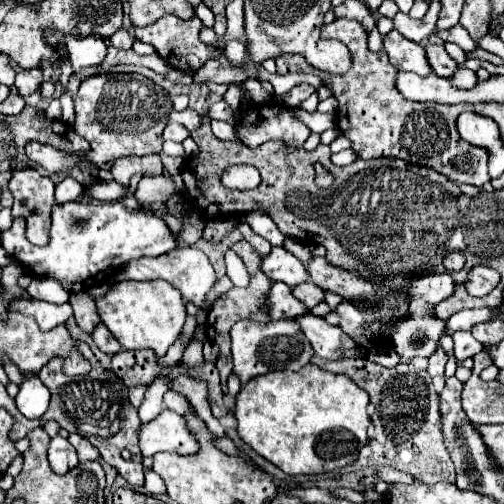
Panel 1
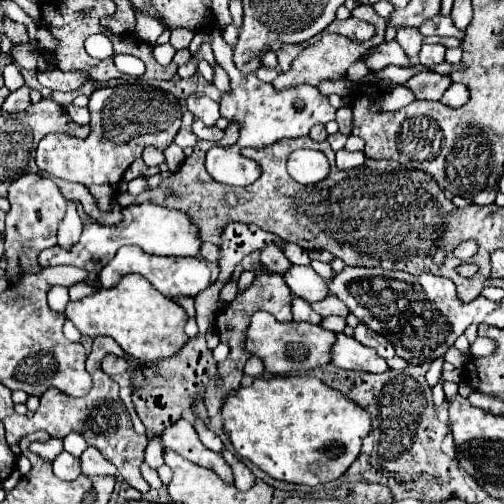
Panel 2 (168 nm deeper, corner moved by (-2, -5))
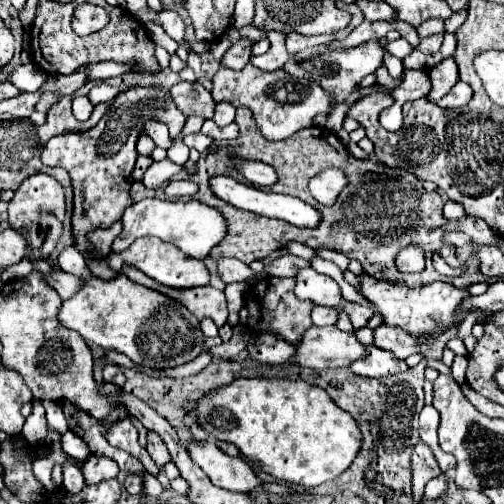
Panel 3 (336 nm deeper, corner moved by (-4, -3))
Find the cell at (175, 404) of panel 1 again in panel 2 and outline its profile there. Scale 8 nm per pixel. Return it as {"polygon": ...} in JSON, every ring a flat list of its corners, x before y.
{"polygon":[[199,416,195,418,195,430,197,430,201,442,203,442,209,450,213,450,213,452,221,452,221,448,223,448,221,438,219,438,217,434,213,434,213,432,205,426,205,422,203,422]]}

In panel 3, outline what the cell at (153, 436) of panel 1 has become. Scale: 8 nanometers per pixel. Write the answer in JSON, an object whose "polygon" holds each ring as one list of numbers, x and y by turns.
{"polygon":[[187,442,187,452,219,488,231,492,253,492,263,486,263,480,257,478,243,458,231,458,211,442]]}

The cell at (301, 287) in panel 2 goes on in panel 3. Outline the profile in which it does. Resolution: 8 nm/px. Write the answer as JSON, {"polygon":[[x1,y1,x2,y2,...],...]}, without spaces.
{"polygon":[[303,268,297,274,295,294,301,300,311,300,317,306,337,308,341,304,341,290,337,282,329,276,315,272,313,268]]}

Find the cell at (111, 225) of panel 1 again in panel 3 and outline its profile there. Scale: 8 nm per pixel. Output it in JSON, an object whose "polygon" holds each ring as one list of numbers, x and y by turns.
{"polygon":[[147,198,141,202,135,202,125,210,125,228,123,234,115,238,113,242,113,252,123,252,127,250,137,238,141,236,157,236,165,242,177,244,187,256,193,256,197,260,203,260,209,256,211,248,217,246,227,234,227,220,223,214,203,202,197,200,155,200]]}

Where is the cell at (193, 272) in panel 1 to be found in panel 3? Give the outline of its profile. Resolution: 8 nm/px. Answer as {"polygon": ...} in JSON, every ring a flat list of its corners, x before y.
{"polygon":[[139,238,125,252,109,254,109,264,117,272,121,270,121,266,133,264,141,272,145,272,149,278,153,278,165,286,173,286,173,288,193,288,193,286,209,284,209,272,201,260,195,260,195,258,183,254,175,244,167,244,161,238]]}

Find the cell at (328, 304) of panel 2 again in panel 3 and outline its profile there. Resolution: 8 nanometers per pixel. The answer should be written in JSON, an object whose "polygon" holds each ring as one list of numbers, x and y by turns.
{"polygon":[[343,302,337,310,349,312,349,318,351,318,355,330,365,328,369,324,369,320,373,318,373,310,371,308,365,308,365,306,359,306,359,304,353,304,353,302]]}

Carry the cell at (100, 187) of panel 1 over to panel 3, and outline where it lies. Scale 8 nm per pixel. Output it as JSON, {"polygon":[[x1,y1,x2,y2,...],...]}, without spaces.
{"polygon":[[165,158,165,160,161,160,161,162,153,162,153,164,147,168,145,176,143,176,143,184,145,184,147,188,159,188,159,186,163,186,173,174,177,174,179,170,181,170,181,166,173,164,169,158]]}

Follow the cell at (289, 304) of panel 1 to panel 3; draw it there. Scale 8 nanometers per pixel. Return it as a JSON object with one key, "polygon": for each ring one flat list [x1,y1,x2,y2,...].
{"polygon":[[315,306,315,308,313,308,311,318,313,318,313,324,317,324,317,326,331,326,331,324,335,324,335,322,337,322,339,312,337,312,335,308]]}

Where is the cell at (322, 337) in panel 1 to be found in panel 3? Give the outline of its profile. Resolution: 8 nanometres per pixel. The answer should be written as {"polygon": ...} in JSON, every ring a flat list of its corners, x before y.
{"polygon":[[369,346,369,356,365,360,357,360,357,364,351,364,351,370,359,376,383,378,397,372,405,372,409,370,409,366,403,360,397,360,391,352,385,352,377,346]]}

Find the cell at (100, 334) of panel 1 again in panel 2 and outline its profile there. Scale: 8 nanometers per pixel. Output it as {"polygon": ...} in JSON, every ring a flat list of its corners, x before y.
{"polygon":[[107,354,107,356,103,358,101,368,103,368,109,376,113,376,113,374,123,374,123,372,127,372,127,370,129,370,129,362,127,362,125,358,121,358,121,356]]}

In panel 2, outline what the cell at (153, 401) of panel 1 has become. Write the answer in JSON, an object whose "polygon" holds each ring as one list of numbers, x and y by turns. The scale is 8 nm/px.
{"polygon":[[157,436,149,438,149,444,145,448,145,462,151,468,159,468,163,464,163,448,161,448,161,440]]}

